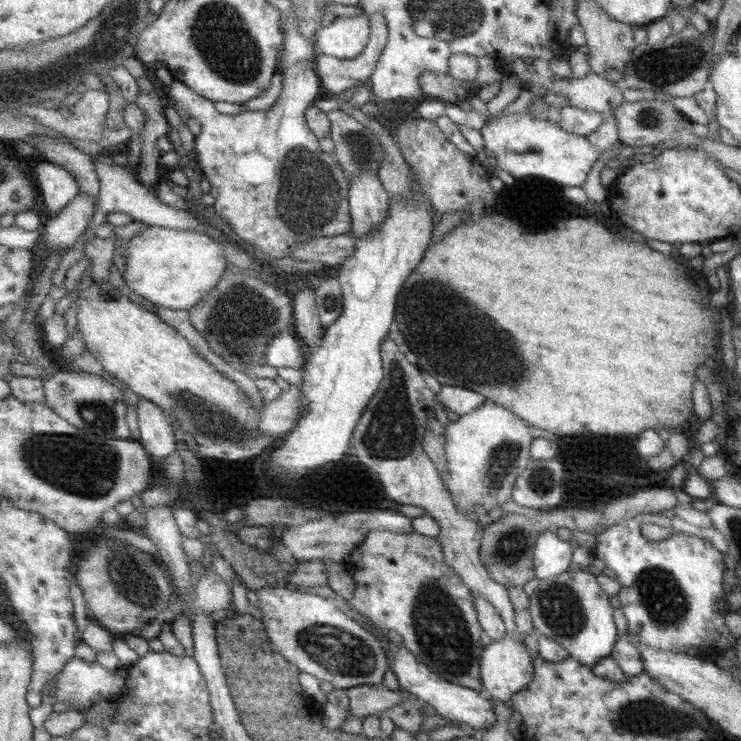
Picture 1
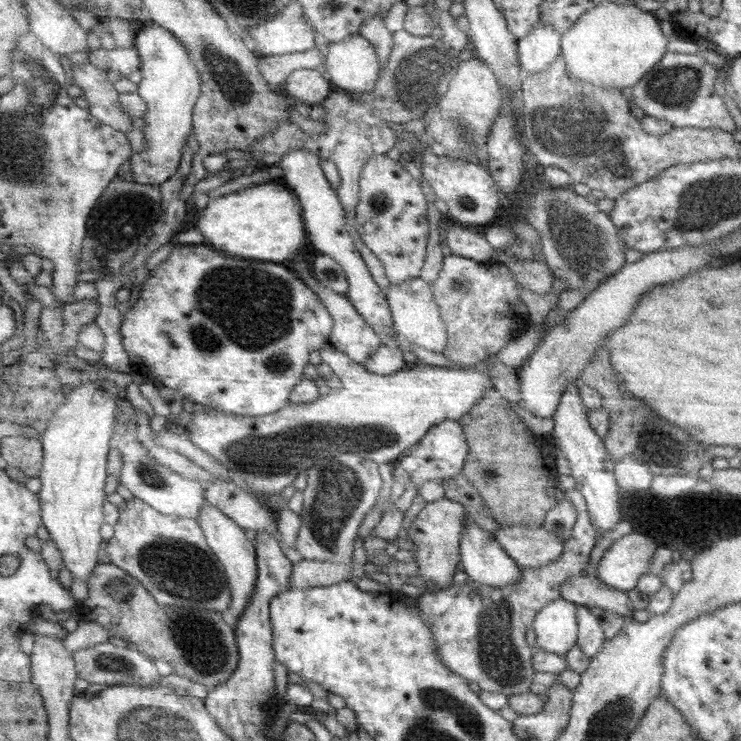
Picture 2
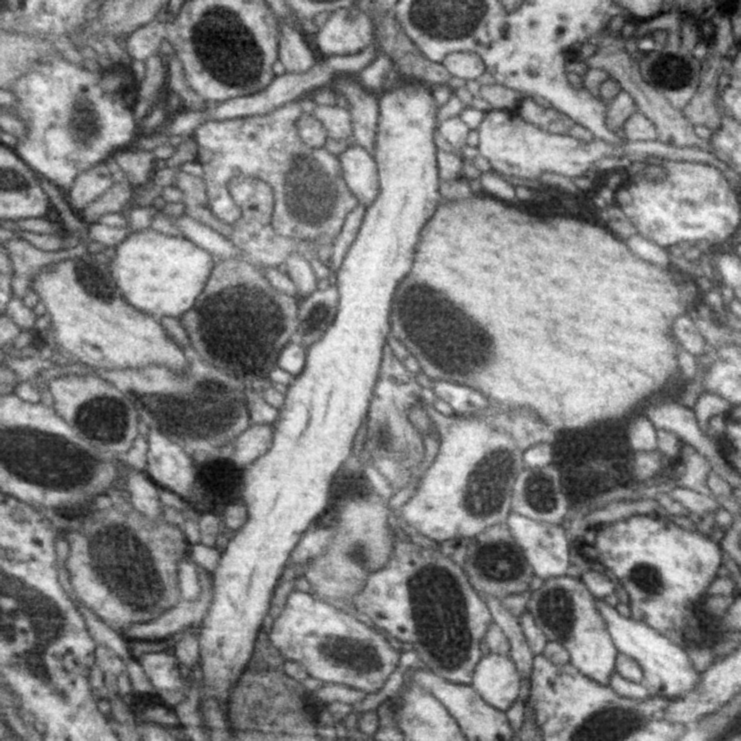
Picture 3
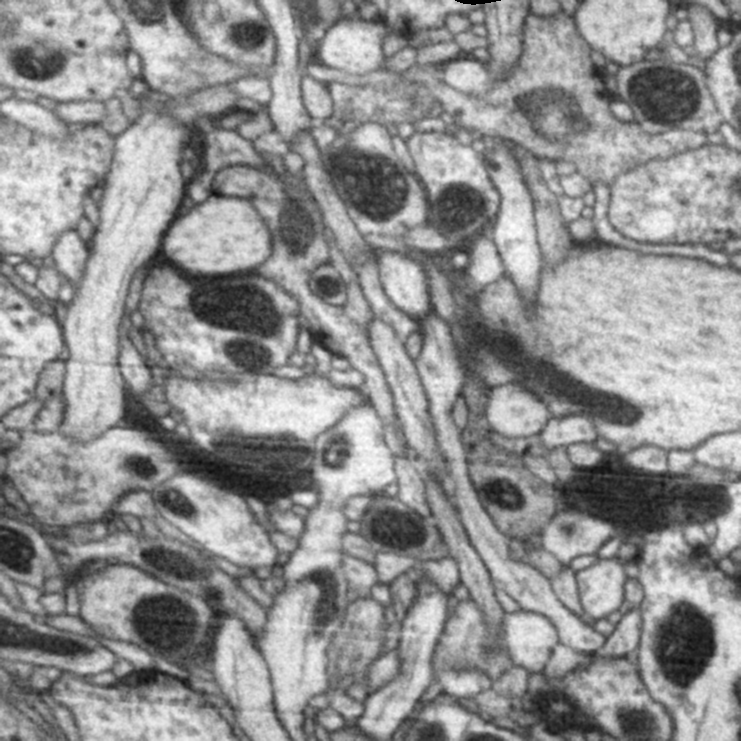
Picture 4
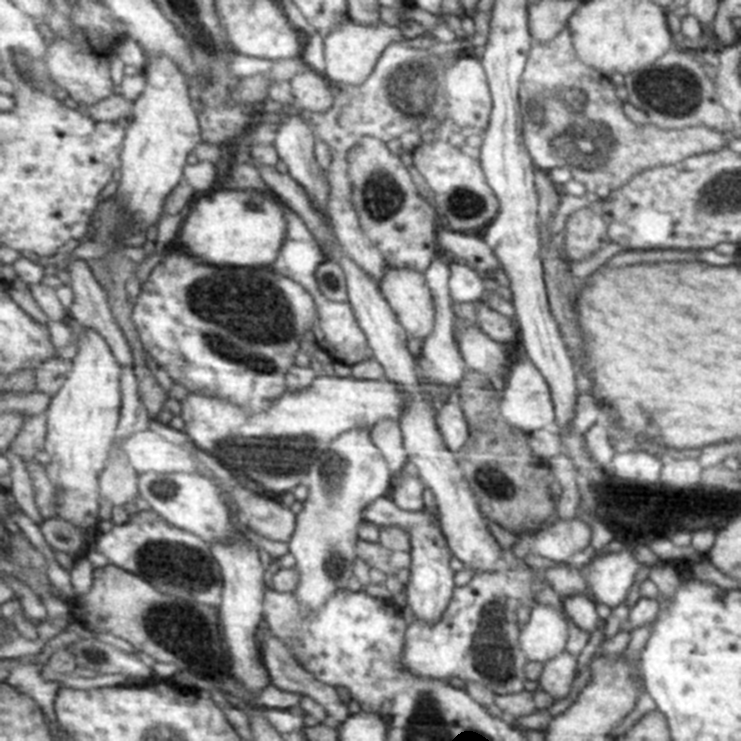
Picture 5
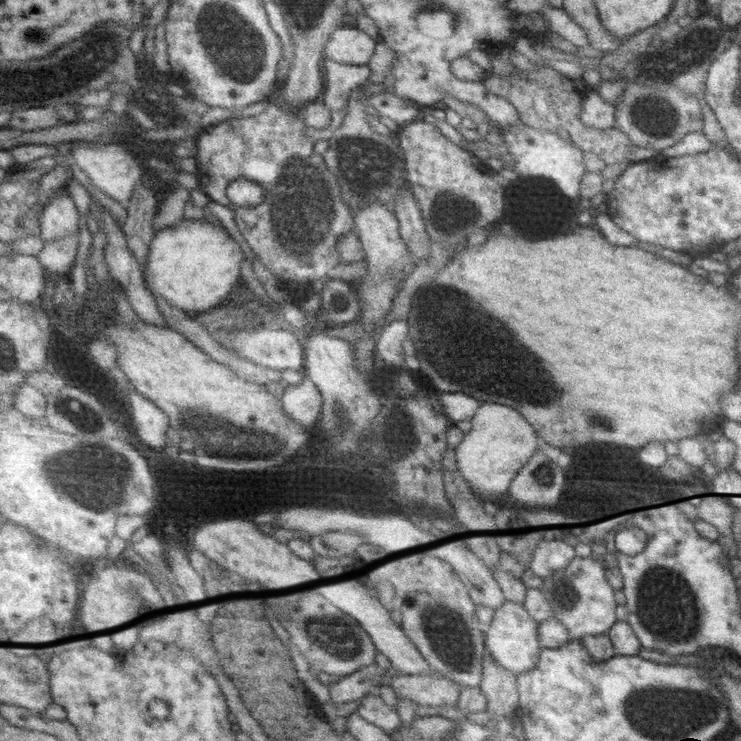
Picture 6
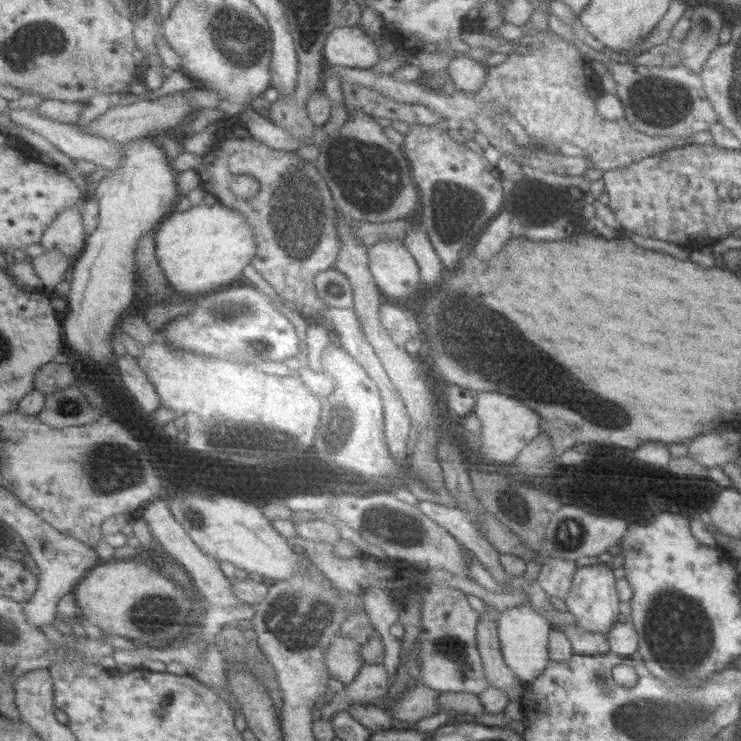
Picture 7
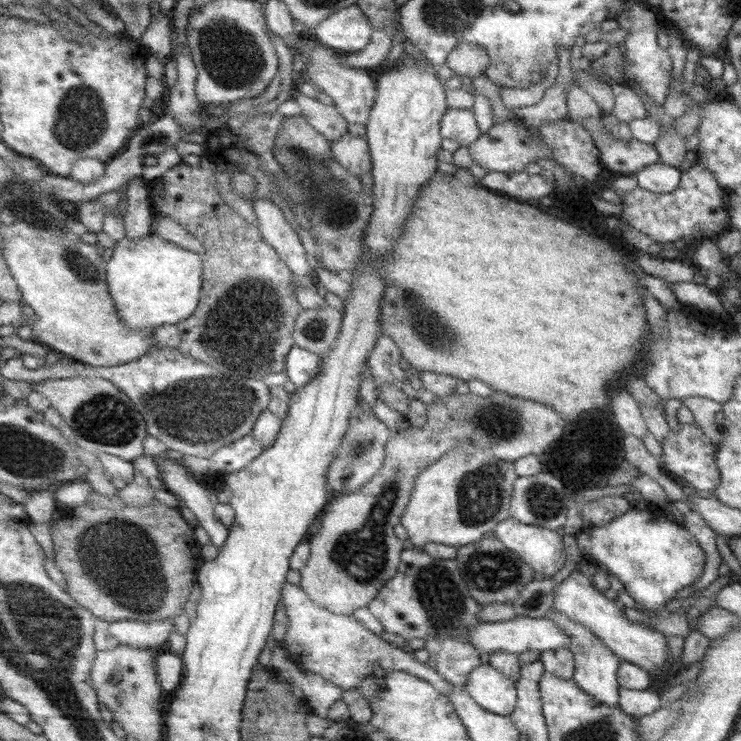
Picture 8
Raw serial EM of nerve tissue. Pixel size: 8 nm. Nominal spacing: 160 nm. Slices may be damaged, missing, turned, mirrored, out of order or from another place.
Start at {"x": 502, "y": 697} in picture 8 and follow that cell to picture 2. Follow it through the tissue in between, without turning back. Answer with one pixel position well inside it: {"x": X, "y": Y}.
{"x": 555, "y": 630}

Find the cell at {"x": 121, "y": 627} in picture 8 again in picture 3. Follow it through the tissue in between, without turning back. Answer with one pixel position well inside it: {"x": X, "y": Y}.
{"x": 162, "y": 628}

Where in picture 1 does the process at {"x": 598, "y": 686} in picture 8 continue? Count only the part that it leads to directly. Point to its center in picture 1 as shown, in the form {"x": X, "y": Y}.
{"x": 572, "y": 608}

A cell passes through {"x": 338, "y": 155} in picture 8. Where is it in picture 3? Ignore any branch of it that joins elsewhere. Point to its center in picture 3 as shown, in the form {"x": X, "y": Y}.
{"x": 362, "y": 175}

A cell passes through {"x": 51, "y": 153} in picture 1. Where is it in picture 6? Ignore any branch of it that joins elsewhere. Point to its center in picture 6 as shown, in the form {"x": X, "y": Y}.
{"x": 122, "y": 263}

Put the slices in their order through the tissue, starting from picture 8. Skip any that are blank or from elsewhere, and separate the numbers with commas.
8, 3, 1, 6, 7, 4, 5, 2

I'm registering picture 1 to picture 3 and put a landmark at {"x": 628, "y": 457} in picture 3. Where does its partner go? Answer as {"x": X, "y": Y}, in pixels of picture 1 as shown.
{"x": 628, "y": 457}

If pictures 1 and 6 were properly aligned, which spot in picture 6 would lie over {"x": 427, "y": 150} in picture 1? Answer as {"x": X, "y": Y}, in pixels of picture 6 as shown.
{"x": 427, "y": 153}

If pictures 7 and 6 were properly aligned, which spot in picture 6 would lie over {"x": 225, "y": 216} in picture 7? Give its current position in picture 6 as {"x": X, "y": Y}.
{"x": 226, "y": 221}

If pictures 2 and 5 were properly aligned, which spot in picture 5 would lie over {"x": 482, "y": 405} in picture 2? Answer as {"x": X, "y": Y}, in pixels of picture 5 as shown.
{"x": 482, "y": 405}

